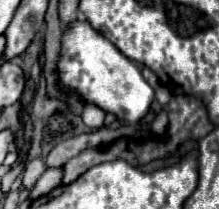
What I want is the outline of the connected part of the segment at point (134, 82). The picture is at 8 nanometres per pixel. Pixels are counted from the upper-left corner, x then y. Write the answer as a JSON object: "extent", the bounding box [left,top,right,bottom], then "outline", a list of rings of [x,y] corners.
{"extent":[58,21,154,123],"outline":[[[76,21],[64,31],[58,69],[62,87],[76,89],[84,101],[90,101],[106,113],[110,111],[128,123],[140,121],[154,101],[154,89],[144,81],[140,69],[106,37],[96,33],[88,21]]]}

